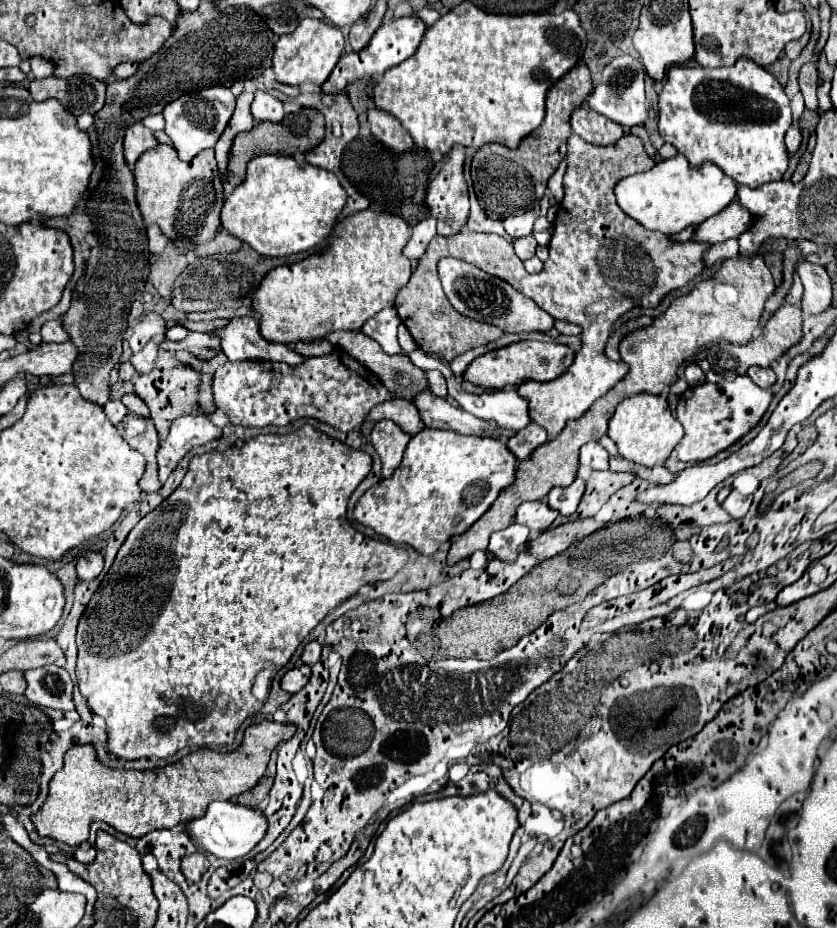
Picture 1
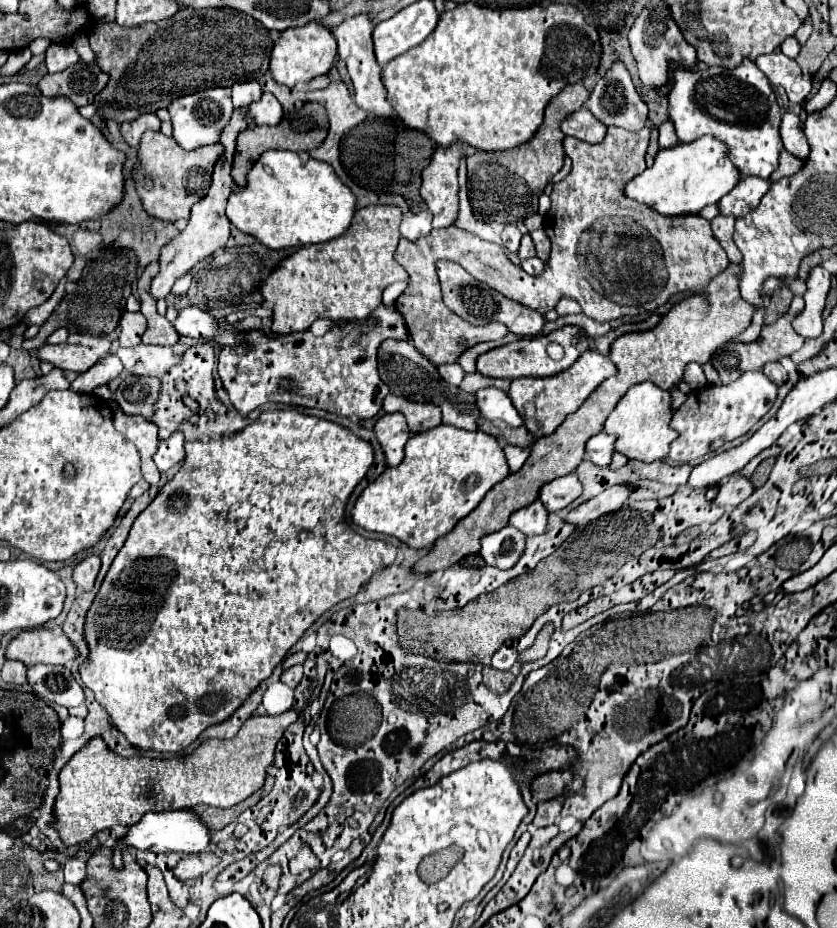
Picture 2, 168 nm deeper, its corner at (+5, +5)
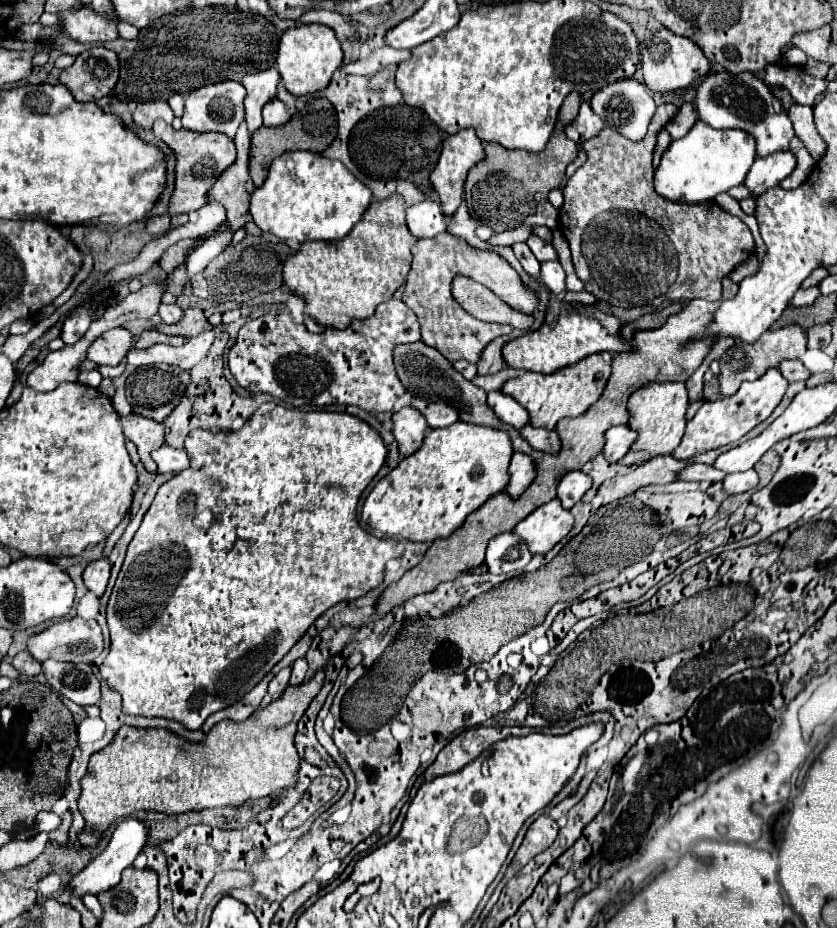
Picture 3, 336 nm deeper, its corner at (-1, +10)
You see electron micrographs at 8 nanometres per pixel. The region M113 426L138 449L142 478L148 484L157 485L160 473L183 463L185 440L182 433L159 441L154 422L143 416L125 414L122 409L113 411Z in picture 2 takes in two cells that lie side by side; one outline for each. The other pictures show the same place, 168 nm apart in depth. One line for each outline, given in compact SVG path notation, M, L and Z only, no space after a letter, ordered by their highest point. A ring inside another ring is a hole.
M118 409L113 411L113 426L138 449L142 478L150 485L157 485L161 472L152 458L159 446L156 424L143 416L125 414Z
M174 433L167 440L159 441L159 446L155 450L153 458L154 465L160 472L170 470L177 464L183 463L185 440L182 433Z

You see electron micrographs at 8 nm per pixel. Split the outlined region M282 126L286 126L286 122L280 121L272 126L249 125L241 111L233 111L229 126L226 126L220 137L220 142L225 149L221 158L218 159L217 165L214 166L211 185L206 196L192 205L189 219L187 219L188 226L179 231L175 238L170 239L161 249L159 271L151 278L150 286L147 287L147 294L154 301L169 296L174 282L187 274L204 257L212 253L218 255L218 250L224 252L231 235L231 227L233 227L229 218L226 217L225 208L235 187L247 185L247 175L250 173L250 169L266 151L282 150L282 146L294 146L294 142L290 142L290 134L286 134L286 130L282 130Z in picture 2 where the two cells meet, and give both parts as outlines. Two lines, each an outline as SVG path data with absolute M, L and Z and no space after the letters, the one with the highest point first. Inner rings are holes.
M233 111L229 126L222 132L220 142L224 146L224 152L221 158L218 159L217 165L214 166L211 174L211 185L206 196L199 199L192 205L191 213L188 223L184 230L179 231L175 238L170 239L167 244L163 246L159 258L159 271L151 278L150 286L147 287L147 294L154 301L166 298L171 294L174 282L187 274L187 272L196 264L203 260L204 257L215 253L219 254L218 250L224 252L225 246L231 235L231 227L229 218L226 217L225 208L230 195L235 190L235 183L232 179L231 171L233 169L233 160L235 155L235 148L237 146L237 137L241 132L246 130L249 126L245 115L241 111Z
M286 122L276 125L249 125L237 137L237 146L231 171L232 179L237 187L247 185L247 175L258 158L268 150L282 150L282 146L294 146L290 142L290 134L282 130Z

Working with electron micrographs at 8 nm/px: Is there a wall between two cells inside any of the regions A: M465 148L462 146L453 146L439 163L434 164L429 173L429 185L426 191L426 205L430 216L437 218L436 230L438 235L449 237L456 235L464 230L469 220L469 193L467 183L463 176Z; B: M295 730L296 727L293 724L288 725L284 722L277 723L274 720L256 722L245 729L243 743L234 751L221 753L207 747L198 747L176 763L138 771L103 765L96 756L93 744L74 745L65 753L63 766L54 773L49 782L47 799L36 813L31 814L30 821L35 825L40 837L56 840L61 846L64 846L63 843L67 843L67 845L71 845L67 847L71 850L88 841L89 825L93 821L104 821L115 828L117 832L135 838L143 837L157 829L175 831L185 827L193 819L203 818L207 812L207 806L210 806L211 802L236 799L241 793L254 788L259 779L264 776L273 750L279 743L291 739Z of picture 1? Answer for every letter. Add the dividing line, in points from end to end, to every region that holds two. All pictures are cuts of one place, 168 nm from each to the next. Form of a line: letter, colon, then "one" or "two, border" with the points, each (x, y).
A: one
B: one

